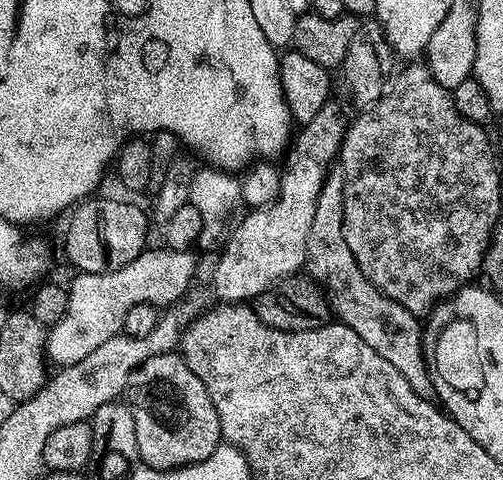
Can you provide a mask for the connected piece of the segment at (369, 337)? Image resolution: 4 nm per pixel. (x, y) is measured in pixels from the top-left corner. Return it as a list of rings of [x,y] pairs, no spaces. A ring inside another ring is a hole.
[[[333,167],[327,172],[325,183],[321,187],[321,195],[317,195],[317,207],[313,211],[313,219],[309,223],[309,239],[305,239],[305,255],[307,256],[306,272],[312,281],[322,285],[327,300],[331,302],[332,314],[338,324],[347,325],[381,359],[393,363],[405,379],[409,379],[409,387],[417,391],[417,395],[428,399],[435,397],[435,388],[427,370],[427,360],[423,354],[423,325],[416,314],[411,313],[401,303],[389,299],[357,267],[357,259],[353,259],[353,251],[349,251],[349,243],[345,243],[345,183],[343,170]]]

